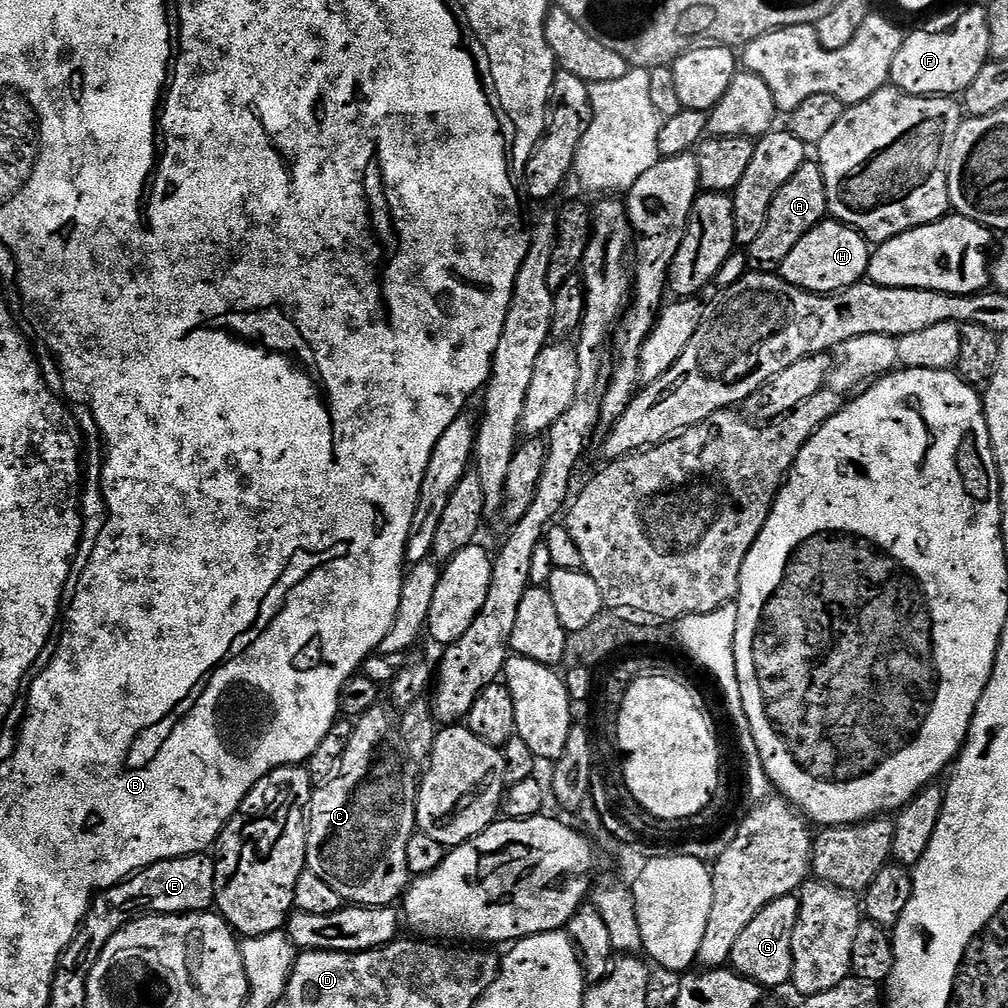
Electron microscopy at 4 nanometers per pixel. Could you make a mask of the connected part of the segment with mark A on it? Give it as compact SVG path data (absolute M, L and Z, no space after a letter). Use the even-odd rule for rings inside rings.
M809 158L802 166L798 166L797 172L790 177L790 182L786 182L786 186L782 186L782 190L774 194L766 214L766 226L762 226L758 238L754 238L754 242L747 245L749 269L754 272L779 273L782 262L786 262L790 250L794 250L794 246L802 242L804 235L814 230L814 226L823 224L828 215L826 178L822 178L819 163Z

